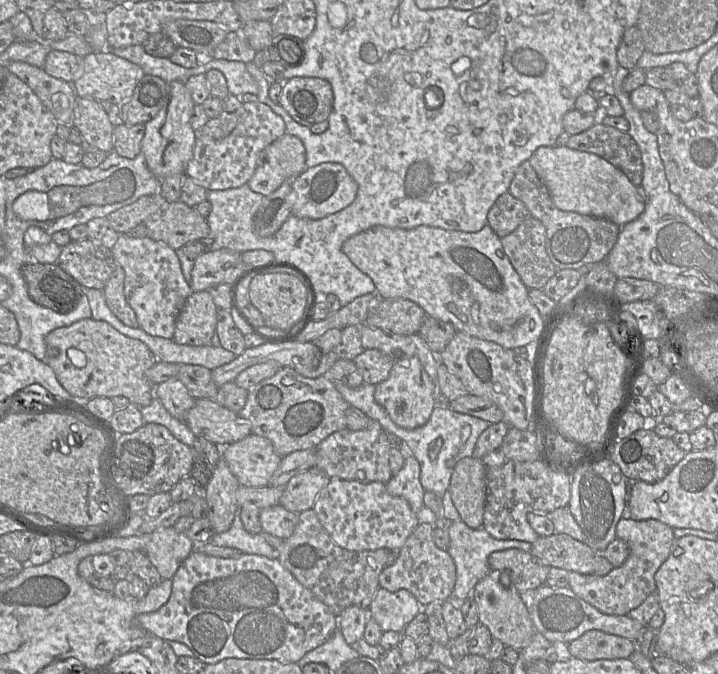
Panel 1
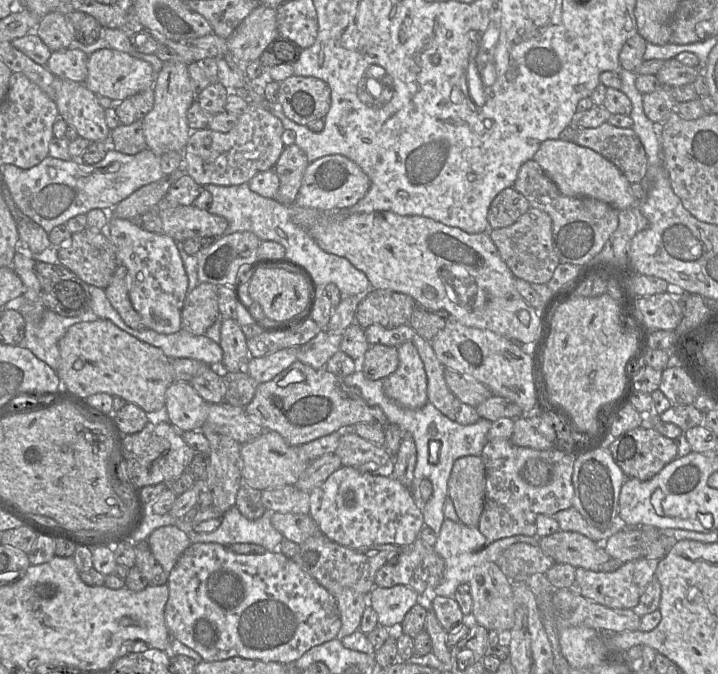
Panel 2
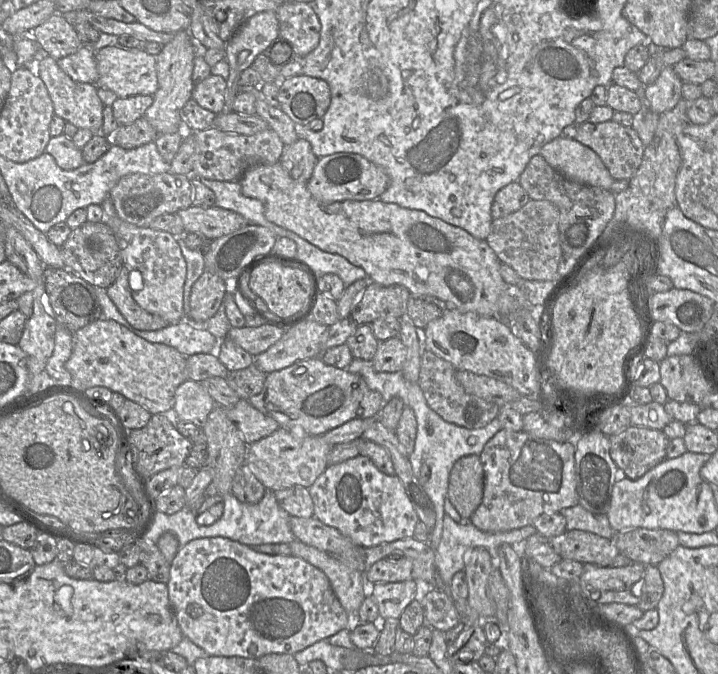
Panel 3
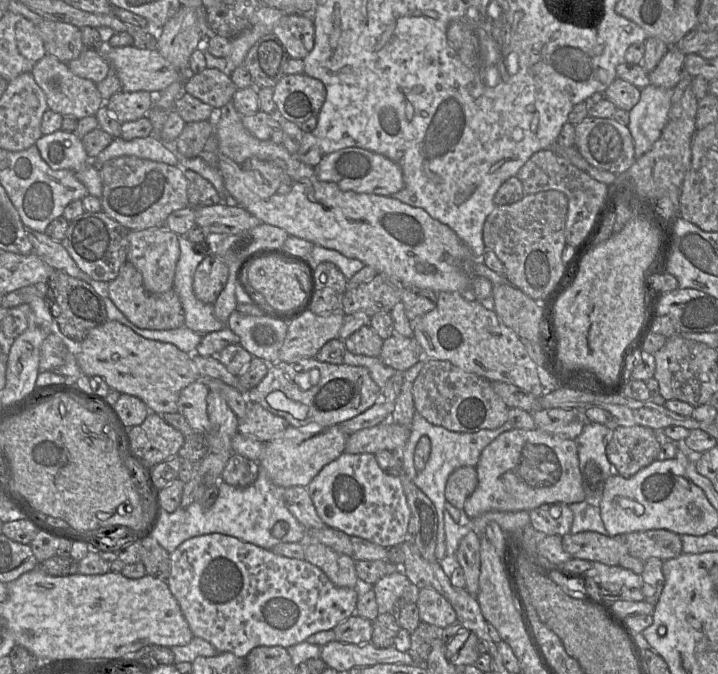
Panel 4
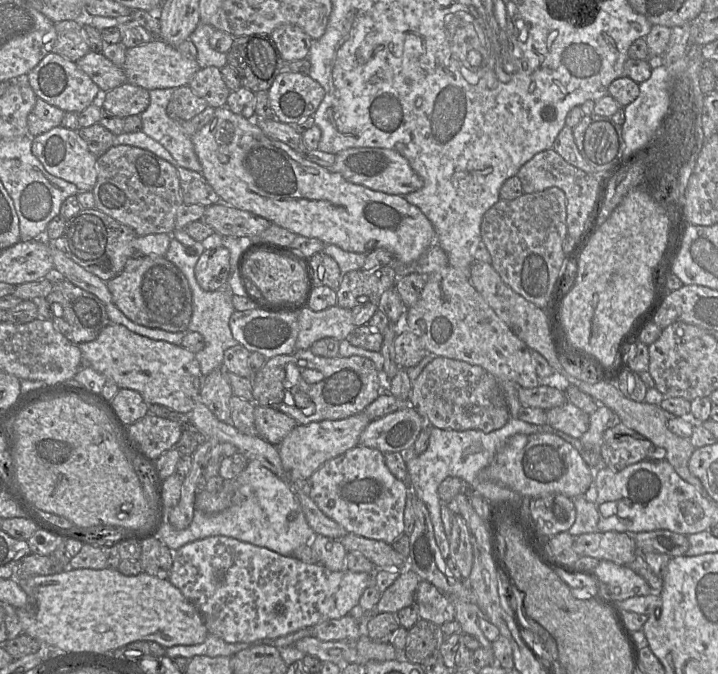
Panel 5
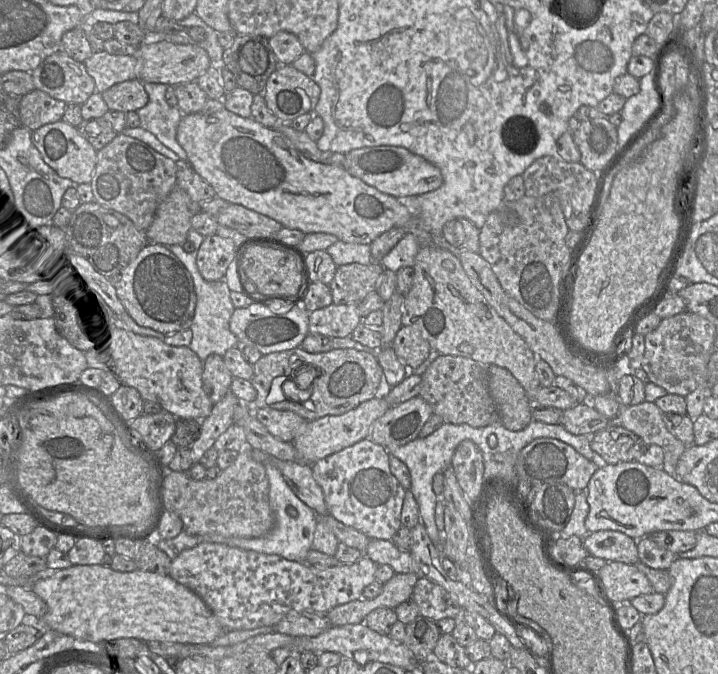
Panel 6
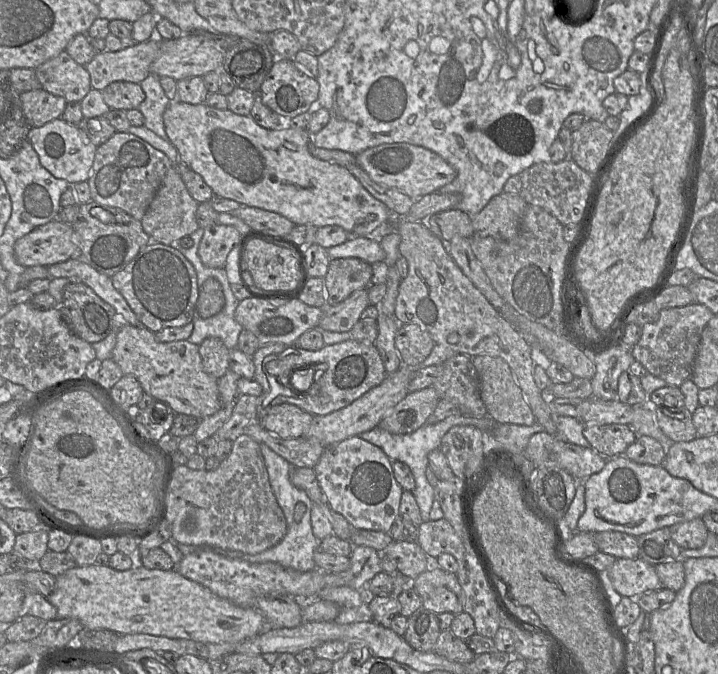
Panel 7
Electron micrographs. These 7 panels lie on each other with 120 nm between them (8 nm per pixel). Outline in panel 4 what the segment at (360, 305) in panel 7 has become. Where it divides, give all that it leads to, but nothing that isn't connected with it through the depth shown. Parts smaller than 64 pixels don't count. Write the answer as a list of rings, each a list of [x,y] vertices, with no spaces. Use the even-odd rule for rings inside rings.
[[[308,311],[293,320],[279,350],[279,361],[291,364],[300,358],[315,358],[329,340],[338,338],[344,315],[341,311],[325,315]]]

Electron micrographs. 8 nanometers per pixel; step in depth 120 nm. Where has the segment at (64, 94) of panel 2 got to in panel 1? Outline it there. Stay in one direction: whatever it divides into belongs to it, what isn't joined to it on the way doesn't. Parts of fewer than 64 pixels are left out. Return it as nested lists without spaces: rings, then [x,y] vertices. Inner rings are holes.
[[[76,95],[72,126],[80,131],[86,146],[106,153],[113,151],[114,127],[98,100]]]

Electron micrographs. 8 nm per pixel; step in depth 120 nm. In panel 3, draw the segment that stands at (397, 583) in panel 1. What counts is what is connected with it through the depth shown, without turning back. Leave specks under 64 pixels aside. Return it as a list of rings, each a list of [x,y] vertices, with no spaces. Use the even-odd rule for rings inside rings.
[[[406,556],[398,560],[387,560],[386,558],[375,562],[365,573],[365,580],[371,583],[389,583],[413,580],[413,563]]]

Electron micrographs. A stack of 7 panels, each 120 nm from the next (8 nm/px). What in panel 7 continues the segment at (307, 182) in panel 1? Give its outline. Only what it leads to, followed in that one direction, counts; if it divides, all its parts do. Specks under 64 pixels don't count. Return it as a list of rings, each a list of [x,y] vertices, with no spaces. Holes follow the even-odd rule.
[[[390,143],[368,148],[355,155],[357,164],[376,183],[394,188],[409,197],[420,199],[434,193],[456,178],[455,169],[440,155],[409,143]]]

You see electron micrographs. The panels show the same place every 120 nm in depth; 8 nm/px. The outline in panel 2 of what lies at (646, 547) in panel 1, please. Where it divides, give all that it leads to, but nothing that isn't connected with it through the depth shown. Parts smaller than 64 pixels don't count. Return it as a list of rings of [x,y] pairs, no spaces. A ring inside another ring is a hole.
[[[640,558],[623,563],[616,571],[601,572],[576,568],[575,587],[584,598],[613,609],[633,609],[655,577],[658,559]]]

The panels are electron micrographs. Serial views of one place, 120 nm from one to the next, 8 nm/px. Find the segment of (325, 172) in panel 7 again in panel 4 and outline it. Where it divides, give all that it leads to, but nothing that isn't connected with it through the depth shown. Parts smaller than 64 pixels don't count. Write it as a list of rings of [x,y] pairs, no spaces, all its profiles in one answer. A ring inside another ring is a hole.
[[[232,101],[220,108],[221,117],[214,128],[214,134],[218,139],[218,165],[217,168],[222,175],[226,191],[236,200],[237,206],[242,207],[250,214],[259,219],[260,223],[270,224],[285,230],[290,236],[310,241],[327,249],[337,250],[351,259],[358,259],[364,265],[374,268],[377,273],[384,273],[402,282],[403,286],[414,286],[439,292],[458,292],[469,300],[476,300],[471,292],[473,276],[474,256],[471,250],[460,240],[456,233],[447,225],[432,218],[424,209],[413,207],[403,203],[391,196],[381,196],[368,193],[356,193],[354,191],[343,191],[334,182],[325,182],[318,179],[315,169],[301,162],[295,155],[291,154],[282,144],[271,141],[260,140],[254,137],[243,125],[242,116],[235,109]]]

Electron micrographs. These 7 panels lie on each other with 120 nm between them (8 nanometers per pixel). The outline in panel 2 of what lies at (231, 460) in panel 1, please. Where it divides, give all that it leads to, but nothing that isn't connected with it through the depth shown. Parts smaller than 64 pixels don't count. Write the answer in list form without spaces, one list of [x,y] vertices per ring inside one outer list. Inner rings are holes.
[[[265,430],[256,439],[242,444],[240,453],[243,482],[260,491],[295,485],[309,463],[300,458],[299,446],[289,445],[273,430]]]

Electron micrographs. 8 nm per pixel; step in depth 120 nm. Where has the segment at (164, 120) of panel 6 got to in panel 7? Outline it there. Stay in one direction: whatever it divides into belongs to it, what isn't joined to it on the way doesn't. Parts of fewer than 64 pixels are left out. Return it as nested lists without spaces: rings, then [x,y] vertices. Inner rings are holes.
[[[149,74],[139,85],[145,93],[144,101],[137,108],[144,116],[144,126],[165,140],[163,114],[171,101],[165,95],[158,76]]]

